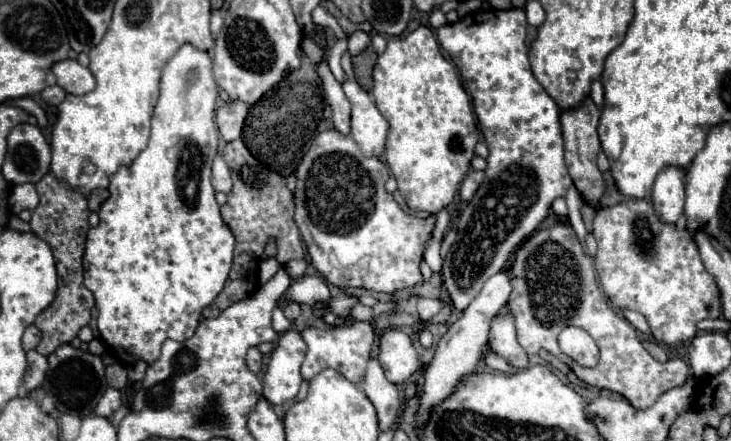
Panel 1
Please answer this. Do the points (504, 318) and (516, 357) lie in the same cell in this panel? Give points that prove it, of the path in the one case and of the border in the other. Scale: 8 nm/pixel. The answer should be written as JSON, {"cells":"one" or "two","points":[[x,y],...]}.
{"cells":"one","points":[[509,338]]}

